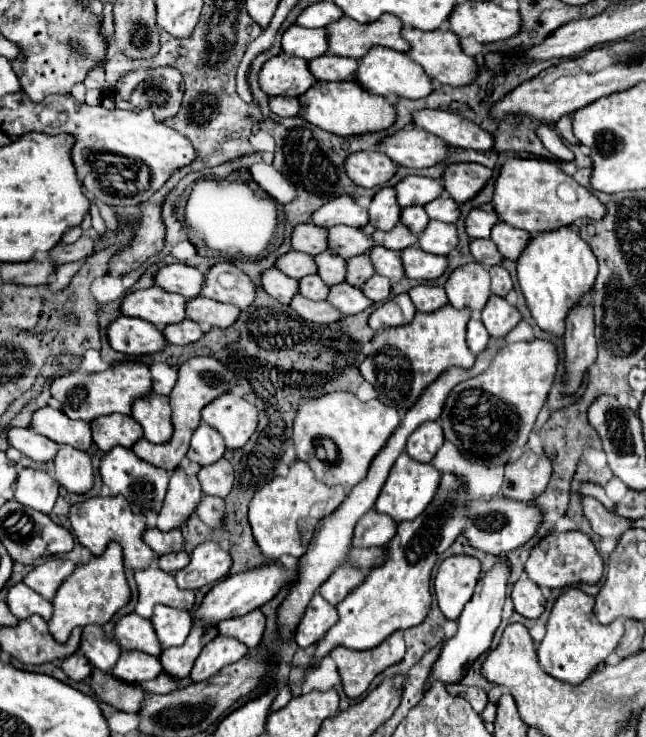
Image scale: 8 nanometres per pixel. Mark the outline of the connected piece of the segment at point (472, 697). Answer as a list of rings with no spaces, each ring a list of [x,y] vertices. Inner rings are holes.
[[[452,684],[452,686],[446,686],[446,690],[448,690],[448,694],[452,694],[452,696],[462,696],[462,698],[466,698],[478,714],[482,714],[484,706],[488,704],[486,692],[484,692],[482,688],[468,688],[468,686]]]

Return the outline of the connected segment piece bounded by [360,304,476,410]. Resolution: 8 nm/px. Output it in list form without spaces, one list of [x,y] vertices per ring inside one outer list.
[[[454,306],[440,308],[426,316],[424,312],[416,312],[410,326],[386,328],[376,332],[372,338],[372,352],[360,364],[360,372],[378,392],[378,400],[382,404],[408,410],[416,404],[420,394],[448,368],[472,368],[476,356],[466,348],[466,324],[470,320],[470,310],[456,310]]]

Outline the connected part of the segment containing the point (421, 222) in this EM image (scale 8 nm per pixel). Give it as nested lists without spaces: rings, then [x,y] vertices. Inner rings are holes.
[[[404,208],[402,210],[402,224],[406,224],[414,234],[422,234],[424,228],[428,226],[430,218],[424,212],[424,208]]]

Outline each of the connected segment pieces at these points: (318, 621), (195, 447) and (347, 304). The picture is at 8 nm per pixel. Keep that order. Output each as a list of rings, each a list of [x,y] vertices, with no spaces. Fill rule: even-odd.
[[[316,594],[304,612],[304,618],[300,620],[300,626],[296,632],[298,646],[308,648],[312,644],[318,644],[336,622],[338,622],[336,608],[326,600],[322,600],[320,594]]]
[[[202,422],[192,436],[192,444],[186,456],[192,462],[198,462],[200,466],[208,466],[218,462],[224,456],[224,452],[226,452],[224,440],[218,436],[218,432],[214,432],[214,428]]]
[[[346,282],[336,284],[336,286],[330,288],[328,302],[334,304],[336,308],[340,308],[340,312],[344,316],[358,314],[358,312],[362,312],[362,310],[366,310],[368,306],[374,304],[370,298],[364,296],[364,292],[360,288],[354,288],[354,286],[346,284]]]

